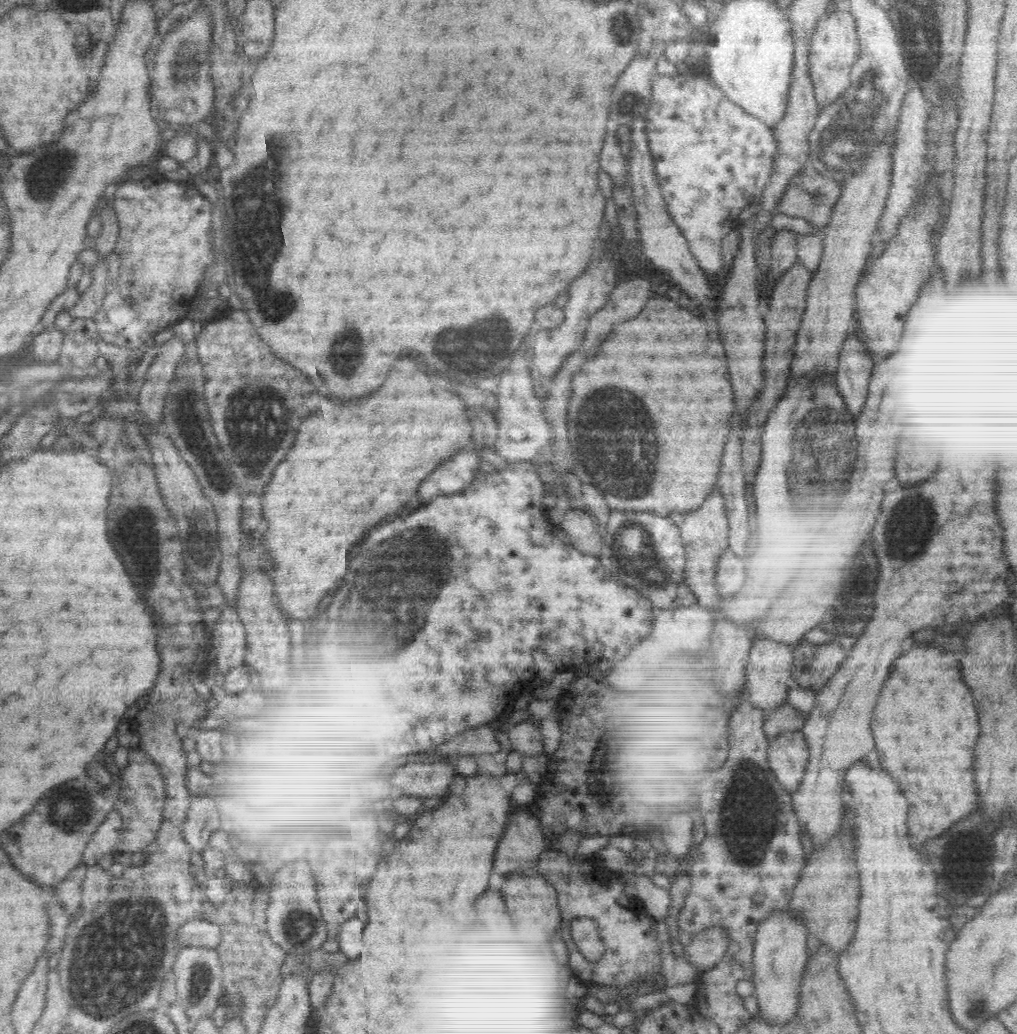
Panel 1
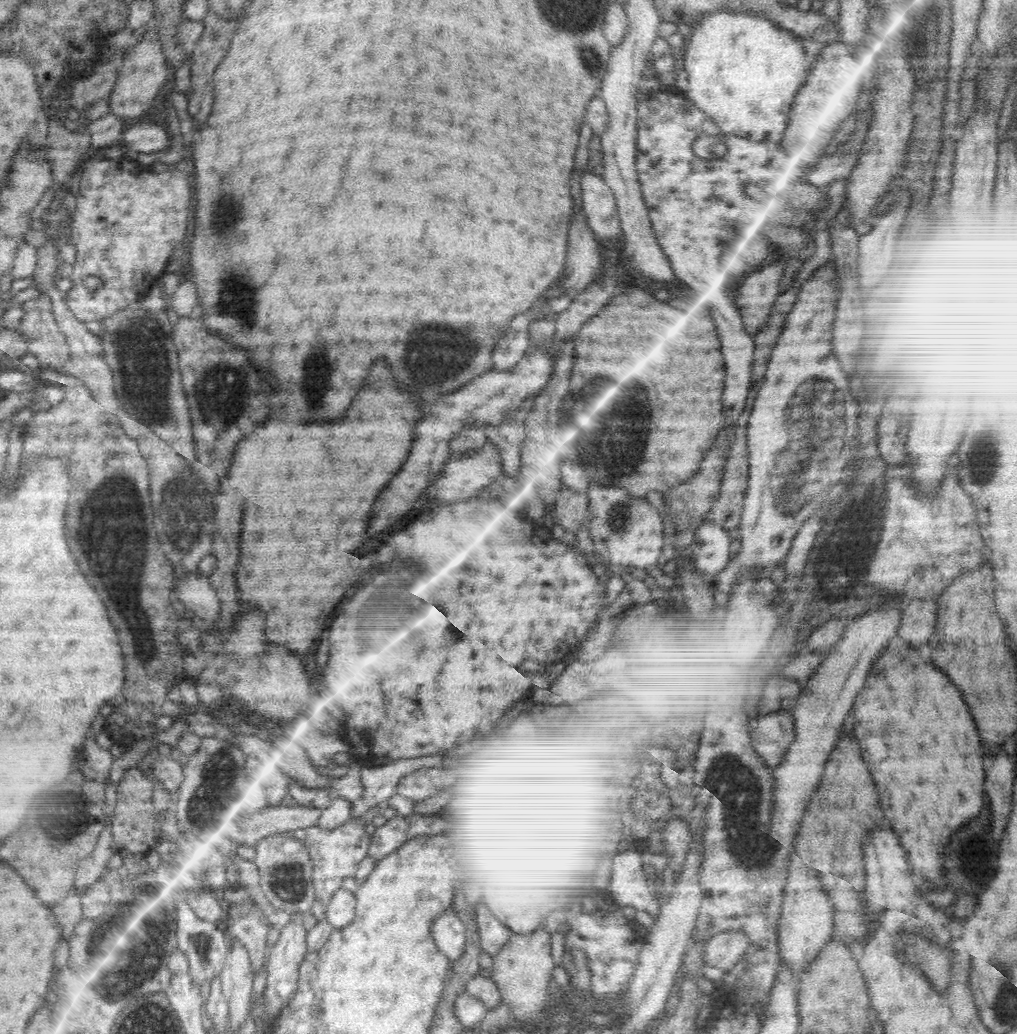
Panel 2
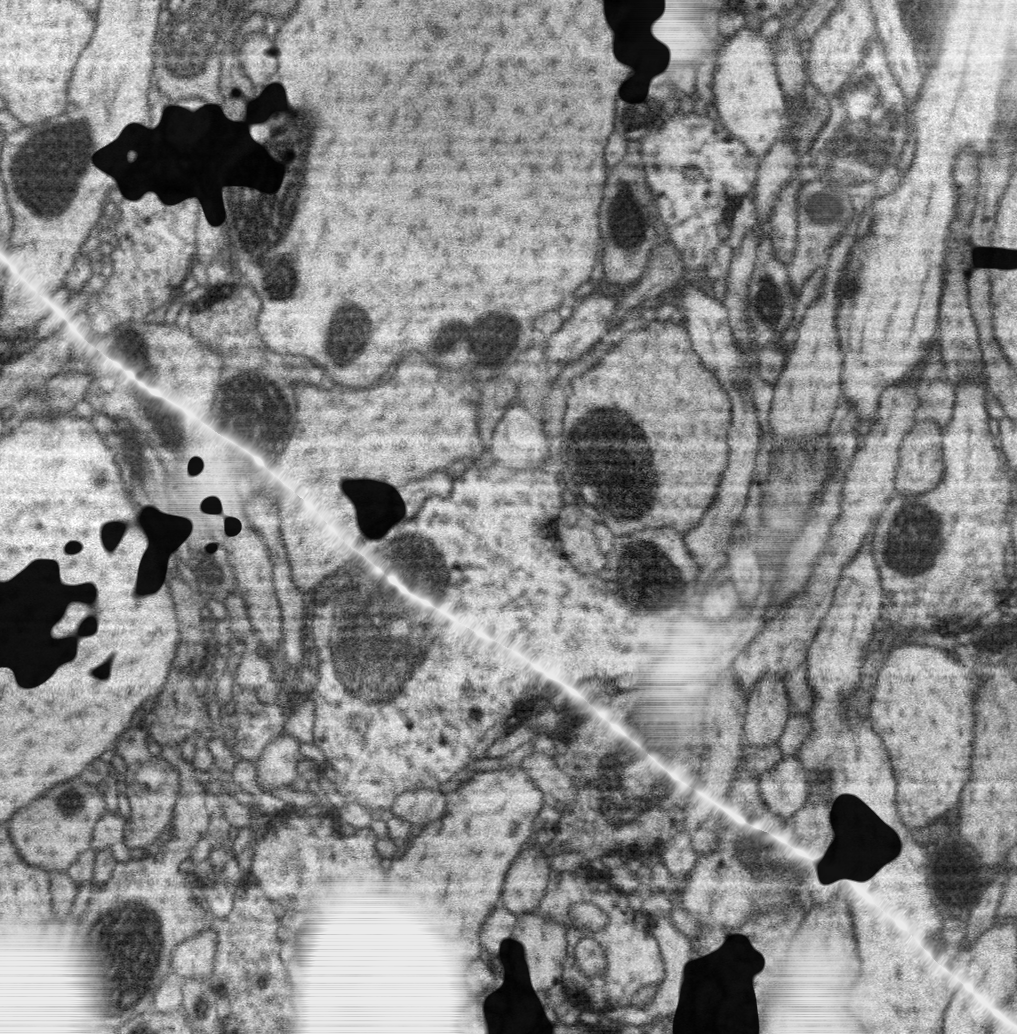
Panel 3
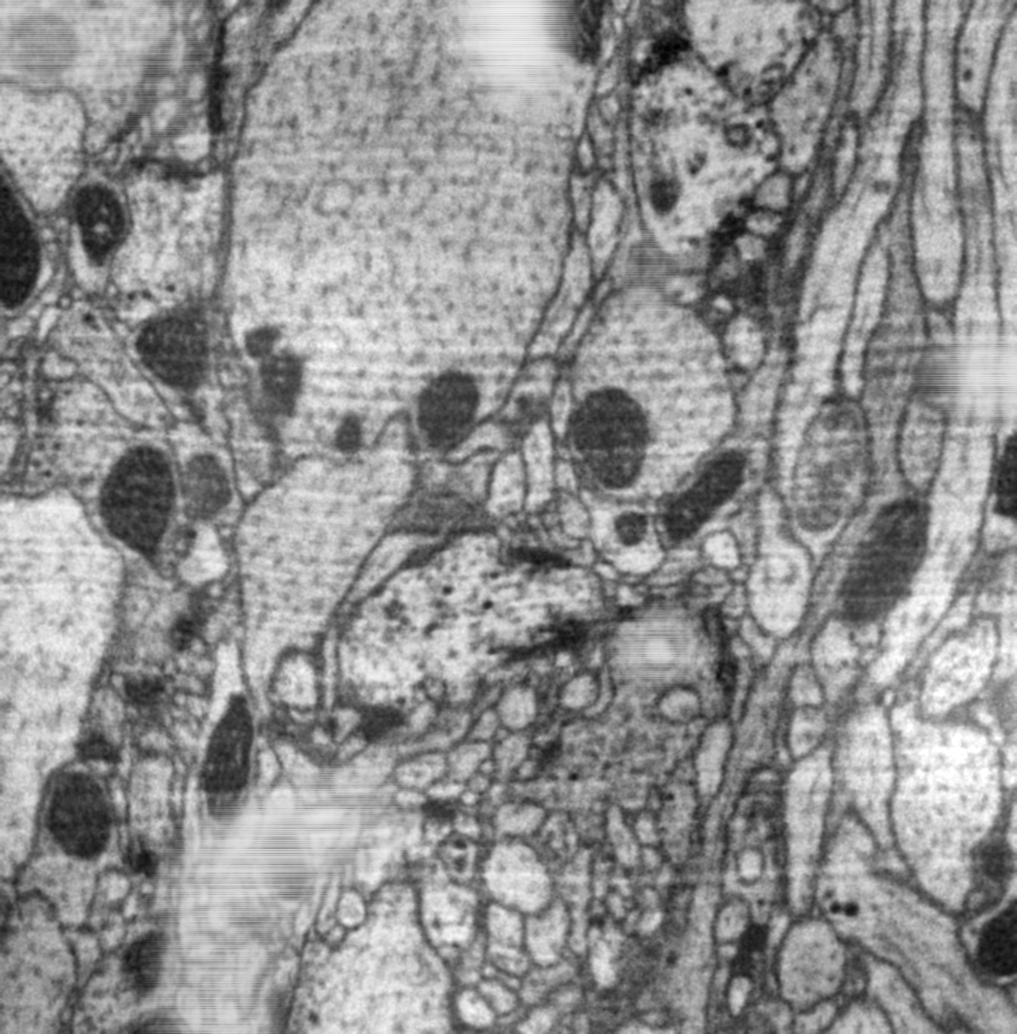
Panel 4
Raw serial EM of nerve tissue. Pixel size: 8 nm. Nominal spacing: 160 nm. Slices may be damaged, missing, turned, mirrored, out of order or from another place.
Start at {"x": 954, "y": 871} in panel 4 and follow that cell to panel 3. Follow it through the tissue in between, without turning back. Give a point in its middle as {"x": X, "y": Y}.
{"x": 922, "y": 708}

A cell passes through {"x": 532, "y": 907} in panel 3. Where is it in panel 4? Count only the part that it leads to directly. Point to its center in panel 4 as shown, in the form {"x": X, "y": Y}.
{"x": 520, "y": 819}

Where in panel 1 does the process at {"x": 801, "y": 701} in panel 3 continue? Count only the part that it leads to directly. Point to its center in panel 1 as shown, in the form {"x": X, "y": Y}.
{"x": 814, "y": 667}

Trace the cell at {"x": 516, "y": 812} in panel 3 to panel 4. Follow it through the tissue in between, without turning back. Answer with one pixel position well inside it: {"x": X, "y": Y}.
{"x": 358, "y": 1019}

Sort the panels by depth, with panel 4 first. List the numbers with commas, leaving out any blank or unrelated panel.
4, 2, 1, 3

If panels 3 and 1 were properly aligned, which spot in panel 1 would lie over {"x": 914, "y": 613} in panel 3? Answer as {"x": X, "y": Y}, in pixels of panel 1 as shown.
{"x": 917, "y": 606}

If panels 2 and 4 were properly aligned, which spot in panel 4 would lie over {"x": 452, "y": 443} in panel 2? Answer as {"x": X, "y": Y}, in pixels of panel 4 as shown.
{"x": 473, "y": 470}

